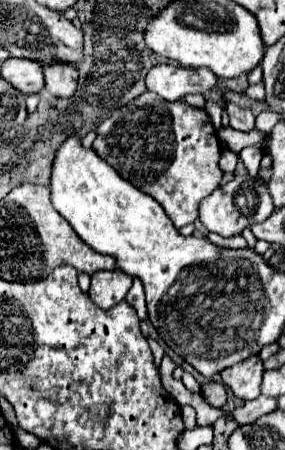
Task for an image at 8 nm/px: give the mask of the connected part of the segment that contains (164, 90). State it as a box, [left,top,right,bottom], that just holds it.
[146,64,218,100]

